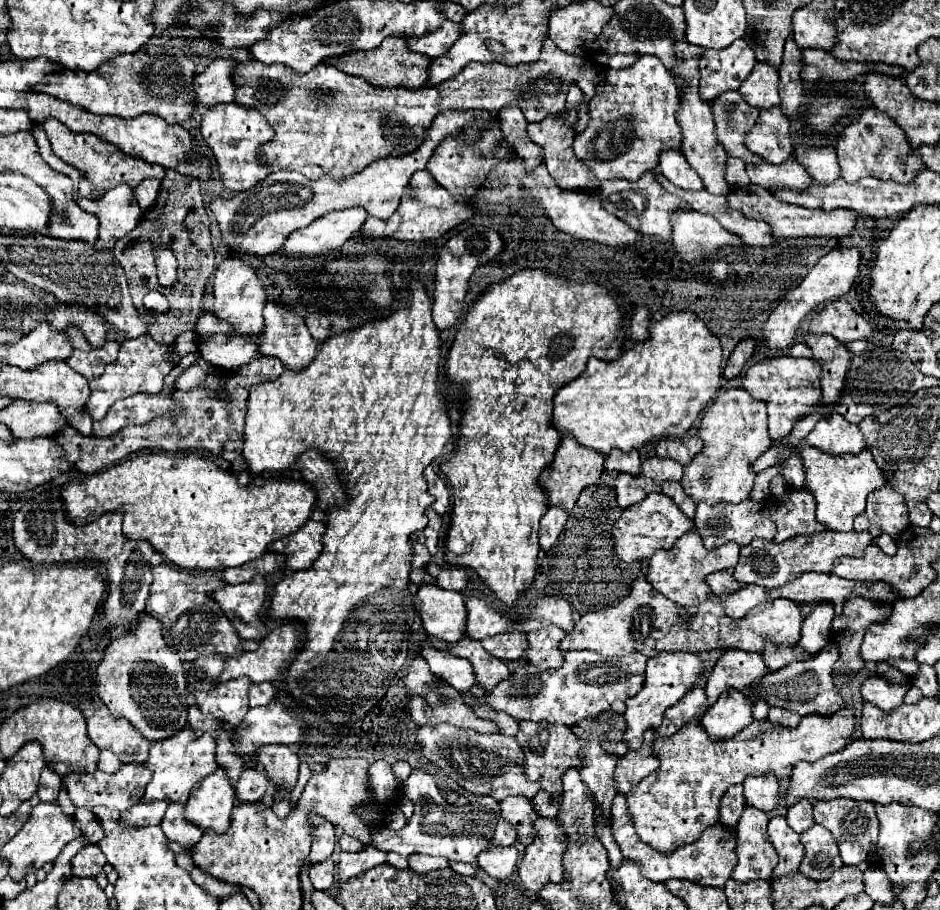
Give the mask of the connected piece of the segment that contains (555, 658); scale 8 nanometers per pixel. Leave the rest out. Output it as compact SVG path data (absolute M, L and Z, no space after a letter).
M554 625L534 631L534 633L528 633L526 635L528 649L524 653L524 659L530 661L540 671L560 669L560 665L564 661L564 653L558 651L558 645L564 637L566 637L566 633L556 629Z

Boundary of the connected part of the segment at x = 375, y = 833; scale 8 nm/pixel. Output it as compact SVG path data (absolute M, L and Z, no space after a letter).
M414 771L404 781L404 795L414 799L416 809L410 823L406 823L404 829L392 831L388 827L376 827L372 829L372 841L370 845L378 851L394 851L402 857L408 857L412 853L420 855L432 855L432 857L444 857L454 859L462 863L474 863L478 853L492 847L508 847L516 843L516 831L512 831L512 825L506 821L500 821L500 807L498 801L492 797L478 797L474 805L450 805L446 799L428 783L434 783L434 779L424 771Z

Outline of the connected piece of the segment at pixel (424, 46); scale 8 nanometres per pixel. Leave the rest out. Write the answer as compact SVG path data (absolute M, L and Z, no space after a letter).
M444 21L438 29L422 35L422 37L406 37L408 49L414 53L422 53L426 57L440 57L440 53L448 51L460 35L460 25L454 21Z

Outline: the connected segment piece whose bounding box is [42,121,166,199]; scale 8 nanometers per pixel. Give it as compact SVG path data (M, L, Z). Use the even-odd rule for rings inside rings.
M46 121L42 127L50 139L54 155L60 157L64 163L76 167L92 183L92 189L102 191L102 193L96 193L92 199L100 199L106 191L114 189L120 183L126 183L130 189L136 189L144 179L158 179L158 181L164 179L164 173L166 173L164 167L148 163L140 157L128 155L122 149L108 143L106 139L100 139L100 137L88 135L88 133L72 133L68 127L60 125L58 121Z

